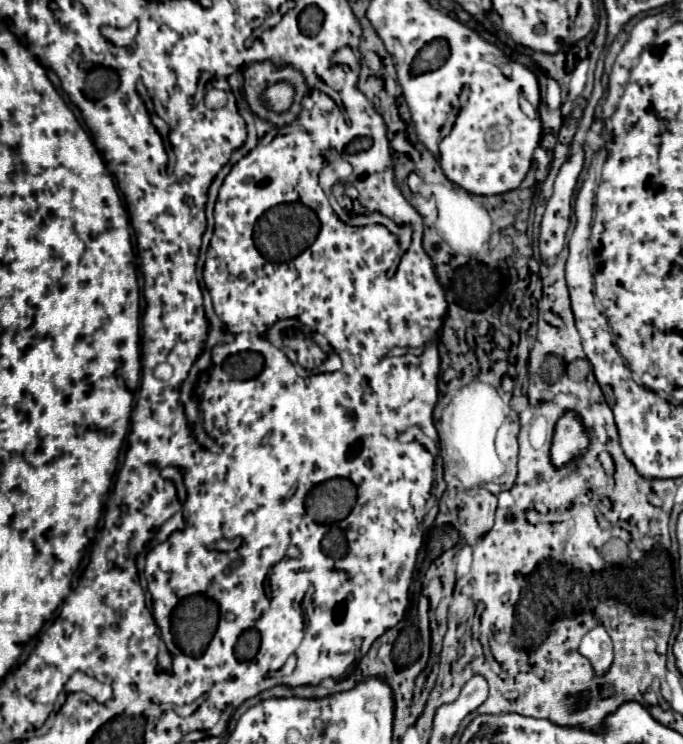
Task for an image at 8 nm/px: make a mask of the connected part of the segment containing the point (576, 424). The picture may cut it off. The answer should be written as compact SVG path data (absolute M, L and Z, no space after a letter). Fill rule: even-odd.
M564 414L564 418L558 420L554 442L552 442L552 464L564 466L572 458L580 456L588 448L588 436L582 426L582 422L576 418L576 414Z

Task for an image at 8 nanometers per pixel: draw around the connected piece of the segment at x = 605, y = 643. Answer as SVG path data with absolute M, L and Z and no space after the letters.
M596 624L580 646L580 652L596 666L596 674L604 674L612 662L612 640L602 624Z

